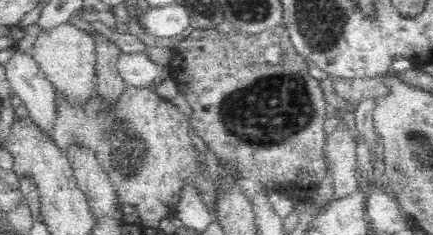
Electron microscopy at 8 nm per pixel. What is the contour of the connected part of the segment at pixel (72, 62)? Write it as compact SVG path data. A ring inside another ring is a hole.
M66 22L41 31L34 41L30 53L58 94L64 94L68 100L84 102L96 89L96 56L94 51L96 51L94 38L84 30Z

